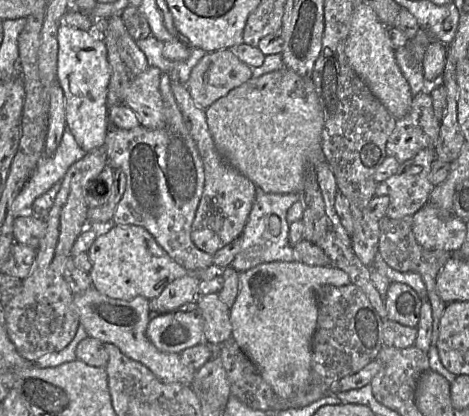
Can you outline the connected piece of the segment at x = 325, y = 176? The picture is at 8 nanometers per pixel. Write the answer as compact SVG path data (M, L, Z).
M326 161L316 165L315 173L324 201L325 212L332 222L332 229L347 246L351 246L351 237L341 224L334 206L335 196L338 192L334 173Z

